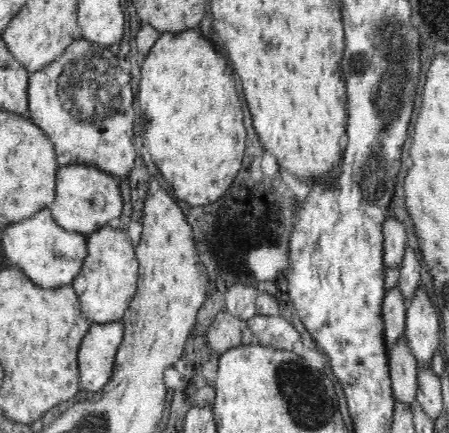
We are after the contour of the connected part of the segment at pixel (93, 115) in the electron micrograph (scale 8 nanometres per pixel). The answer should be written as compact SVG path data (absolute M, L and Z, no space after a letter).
M84 37L72 42L65 54L56 58L46 69L30 73L28 78L28 118L42 129L54 145L60 167L88 165L103 170L113 177L128 178L134 160L134 92L130 85L130 73L118 66L115 50L88 42Z

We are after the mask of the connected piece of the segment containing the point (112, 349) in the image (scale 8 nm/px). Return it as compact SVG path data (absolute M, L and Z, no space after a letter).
M119 322L93 323L80 344L77 361L80 366L81 390L98 392L112 378L116 352L122 344L125 326Z

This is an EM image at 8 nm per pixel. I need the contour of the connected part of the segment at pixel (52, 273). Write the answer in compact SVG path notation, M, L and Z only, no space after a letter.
M49 208L39 210L30 218L10 223L2 232L2 248L6 258L20 267L30 281L44 290L72 285L83 269L88 256L86 236L58 226Z

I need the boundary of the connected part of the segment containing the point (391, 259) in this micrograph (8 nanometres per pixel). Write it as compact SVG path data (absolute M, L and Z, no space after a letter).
M387 215L382 225L385 270L402 268L404 251L406 250L406 228L396 217Z

